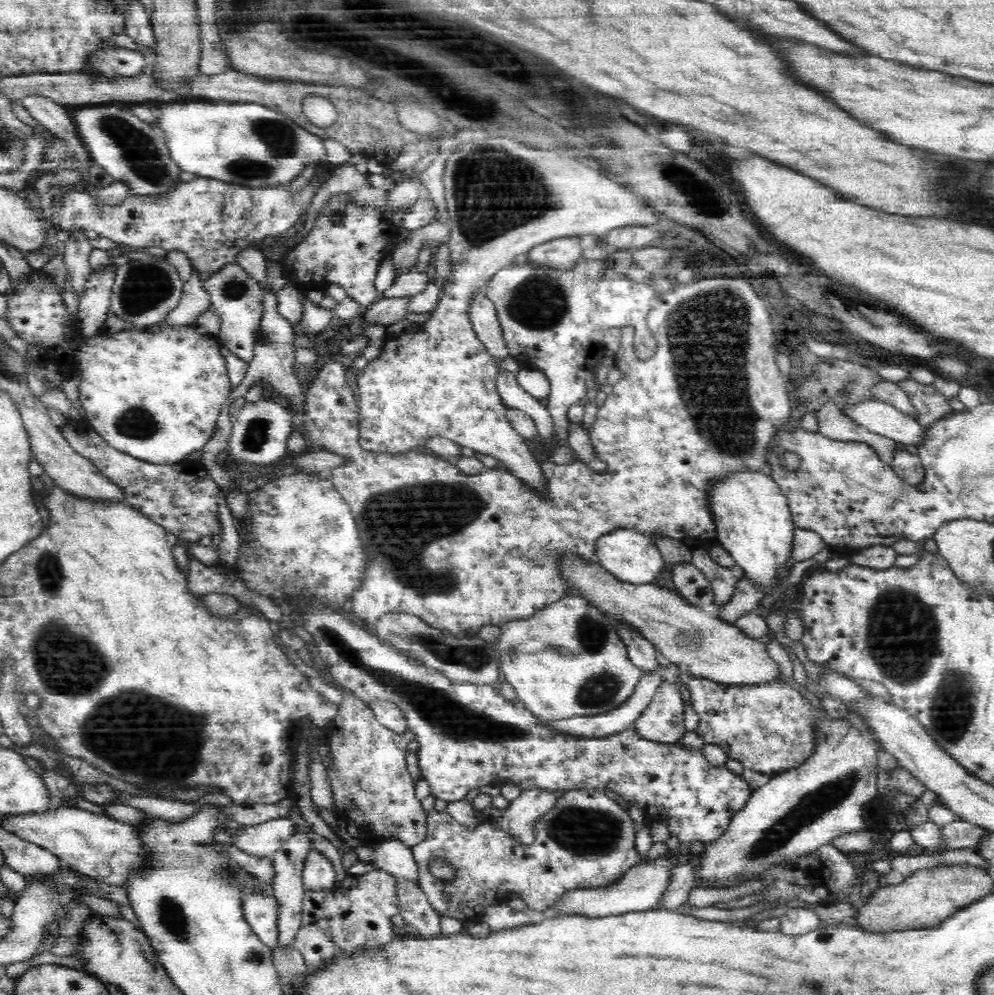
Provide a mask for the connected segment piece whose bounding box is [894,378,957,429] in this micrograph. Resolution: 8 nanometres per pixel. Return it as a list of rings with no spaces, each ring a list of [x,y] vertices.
[[[904,378],[894,382],[894,385],[906,393],[912,401],[926,429],[935,427],[942,419],[957,412],[950,406],[949,398],[942,396],[933,384],[922,384],[910,378]]]

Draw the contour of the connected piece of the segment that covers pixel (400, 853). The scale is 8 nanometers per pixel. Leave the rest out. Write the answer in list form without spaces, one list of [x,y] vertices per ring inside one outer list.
[[[386,841],[378,845],[354,848],[358,863],[383,870],[393,876],[417,880],[416,863],[411,850],[398,841]]]

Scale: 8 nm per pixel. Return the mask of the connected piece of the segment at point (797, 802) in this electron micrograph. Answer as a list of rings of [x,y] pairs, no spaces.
[[[853,702],[845,704],[842,716],[828,716],[826,713],[812,716],[812,753],[803,764],[771,776],[766,784],[748,796],[742,808],[730,816],[726,830],[707,843],[698,858],[688,860],[673,870],[672,880],[661,900],[663,906],[678,908],[688,901],[688,894],[694,888],[732,888],[762,880],[770,869],[809,855],[830,843],[834,836],[863,829],[867,824],[864,819],[866,807],[880,794],[877,783],[881,771],[879,756],[886,750],[867,718],[853,706]]]

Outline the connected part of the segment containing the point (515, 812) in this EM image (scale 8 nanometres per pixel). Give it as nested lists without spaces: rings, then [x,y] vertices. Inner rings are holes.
[[[528,786],[522,789],[520,795],[512,800],[506,810],[490,806],[481,815],[491,818],[501,828],[510,830],[526,845],[532,844],[534,837],[530,833],[532,822],[546,814],[556,804],[557,798],[553,790],[541,786]]]

